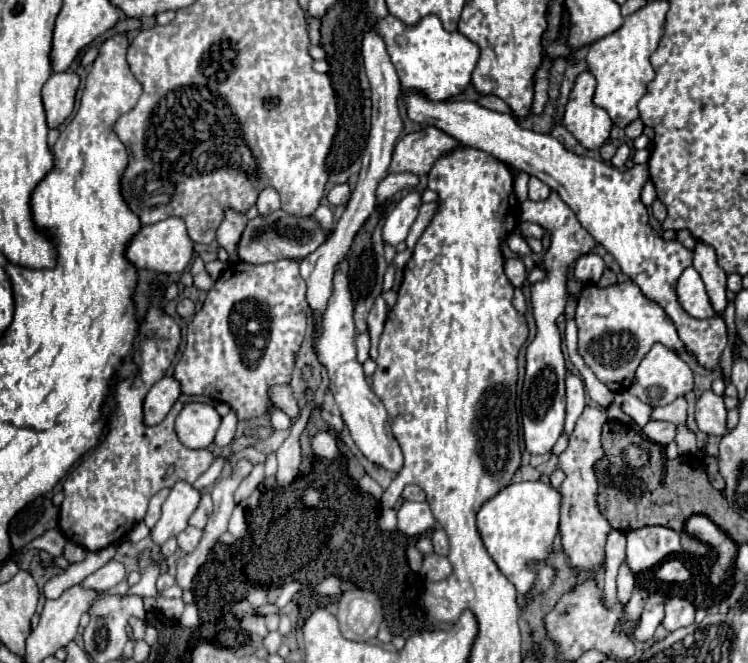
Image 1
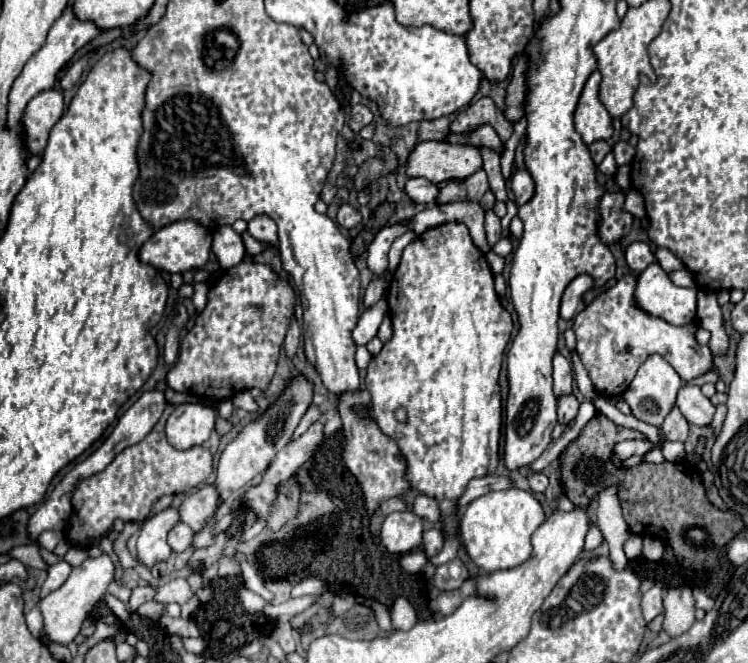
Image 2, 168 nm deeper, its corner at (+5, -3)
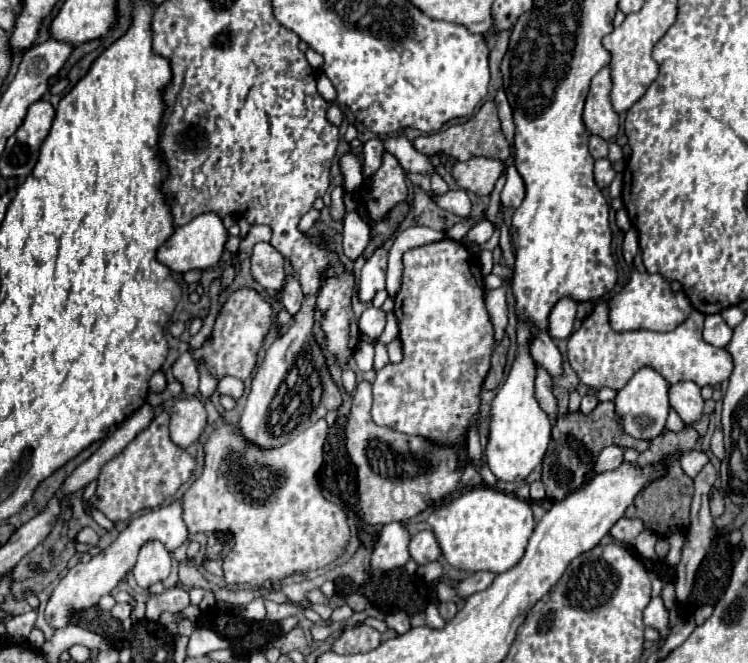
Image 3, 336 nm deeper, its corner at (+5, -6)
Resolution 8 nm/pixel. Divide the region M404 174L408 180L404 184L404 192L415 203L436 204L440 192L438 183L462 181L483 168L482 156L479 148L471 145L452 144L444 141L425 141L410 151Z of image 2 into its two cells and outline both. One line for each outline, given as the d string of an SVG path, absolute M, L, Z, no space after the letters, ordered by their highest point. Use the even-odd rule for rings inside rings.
M425 141L410 151L404 174L408 178L424 178L431 183L462 181L483 168L482 156L479 148L471 145L452 144L444 141Z
M408 178L404 184L404 192L415 203L436 204L440 187L424 178Z

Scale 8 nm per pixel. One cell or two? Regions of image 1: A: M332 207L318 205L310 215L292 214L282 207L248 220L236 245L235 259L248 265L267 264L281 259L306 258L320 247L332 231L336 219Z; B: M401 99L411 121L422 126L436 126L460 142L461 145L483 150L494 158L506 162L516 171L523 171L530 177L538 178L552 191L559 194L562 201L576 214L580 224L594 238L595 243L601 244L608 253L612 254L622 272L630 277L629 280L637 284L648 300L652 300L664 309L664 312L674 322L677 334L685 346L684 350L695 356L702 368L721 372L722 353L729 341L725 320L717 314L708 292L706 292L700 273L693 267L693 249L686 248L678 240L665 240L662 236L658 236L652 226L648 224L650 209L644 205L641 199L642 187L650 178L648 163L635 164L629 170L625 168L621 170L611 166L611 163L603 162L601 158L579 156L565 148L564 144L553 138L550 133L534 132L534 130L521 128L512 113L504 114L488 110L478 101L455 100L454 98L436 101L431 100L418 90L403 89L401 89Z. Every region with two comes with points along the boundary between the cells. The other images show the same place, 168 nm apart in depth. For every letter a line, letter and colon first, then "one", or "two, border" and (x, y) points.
A: one
B: two, border (692, 266), (689, 265), (677, 279), (675, 291), (679, 303), (694, 317), (718, 315)

